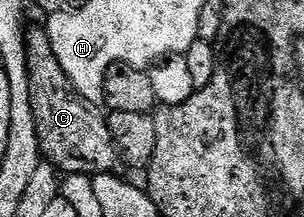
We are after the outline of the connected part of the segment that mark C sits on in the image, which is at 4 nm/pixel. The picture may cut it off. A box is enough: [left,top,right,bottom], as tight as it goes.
[27,29,120,176]

